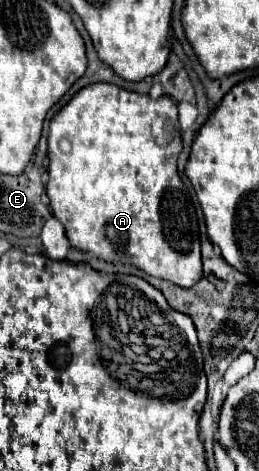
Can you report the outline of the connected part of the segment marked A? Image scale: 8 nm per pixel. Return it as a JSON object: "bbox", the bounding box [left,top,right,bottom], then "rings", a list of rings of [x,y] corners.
{"bbox":[47,83,203,287],"rings":[[[111,83],[83,87],[53,115],[49,125],[47,197],[75,249],[89,251],[103,261],[131,263],[179,287],[193,287],[203,273],[199,225],[193,201],[177,173],[177,157],[183,145],[175,123],[175,105],[167,95],[153,99]]]}

